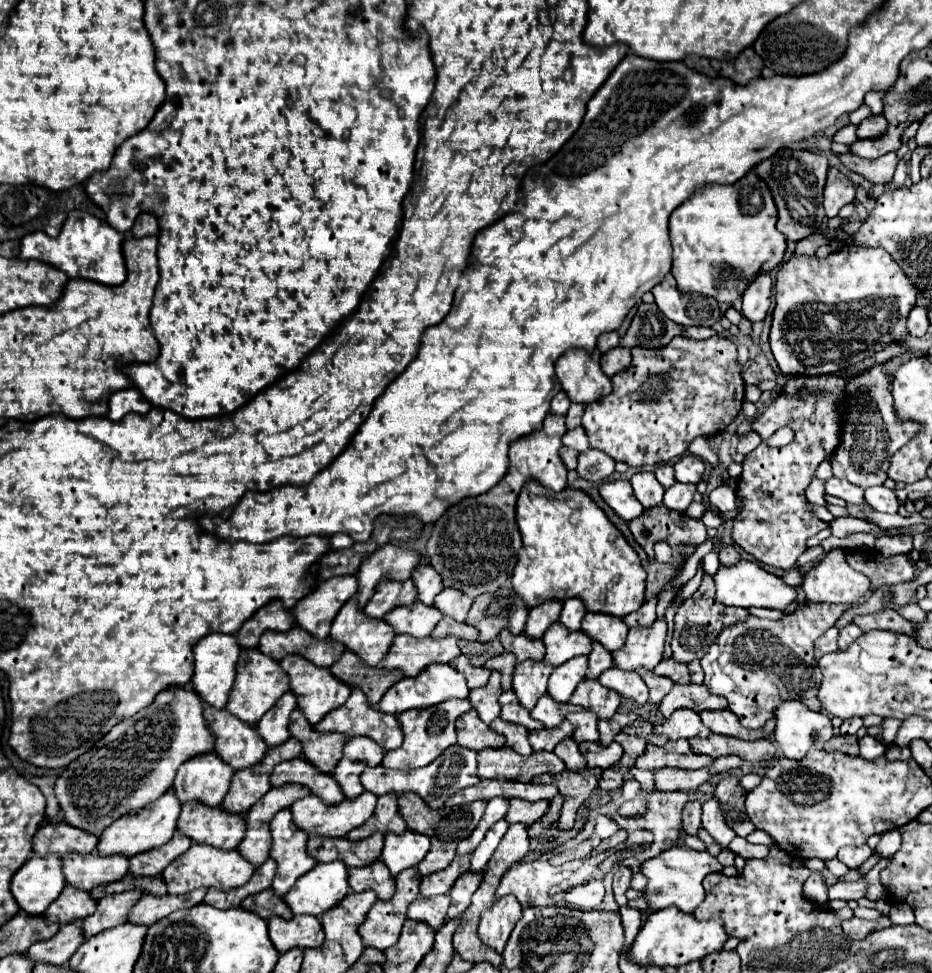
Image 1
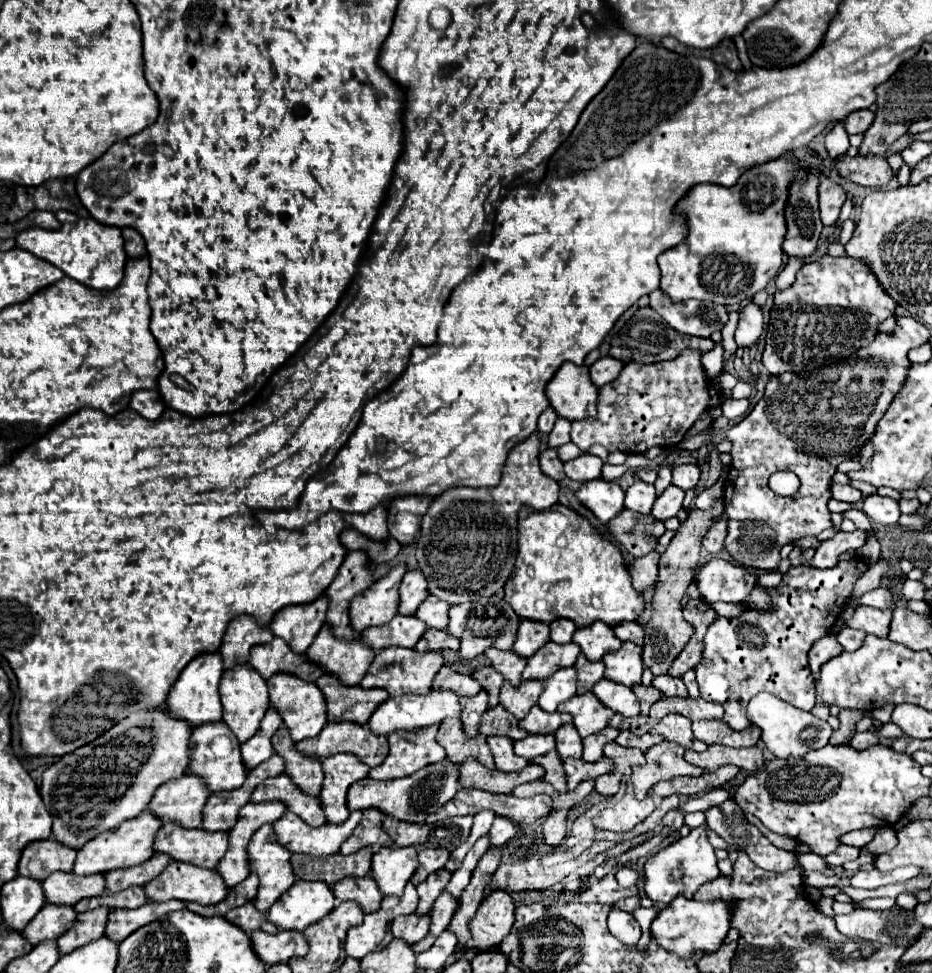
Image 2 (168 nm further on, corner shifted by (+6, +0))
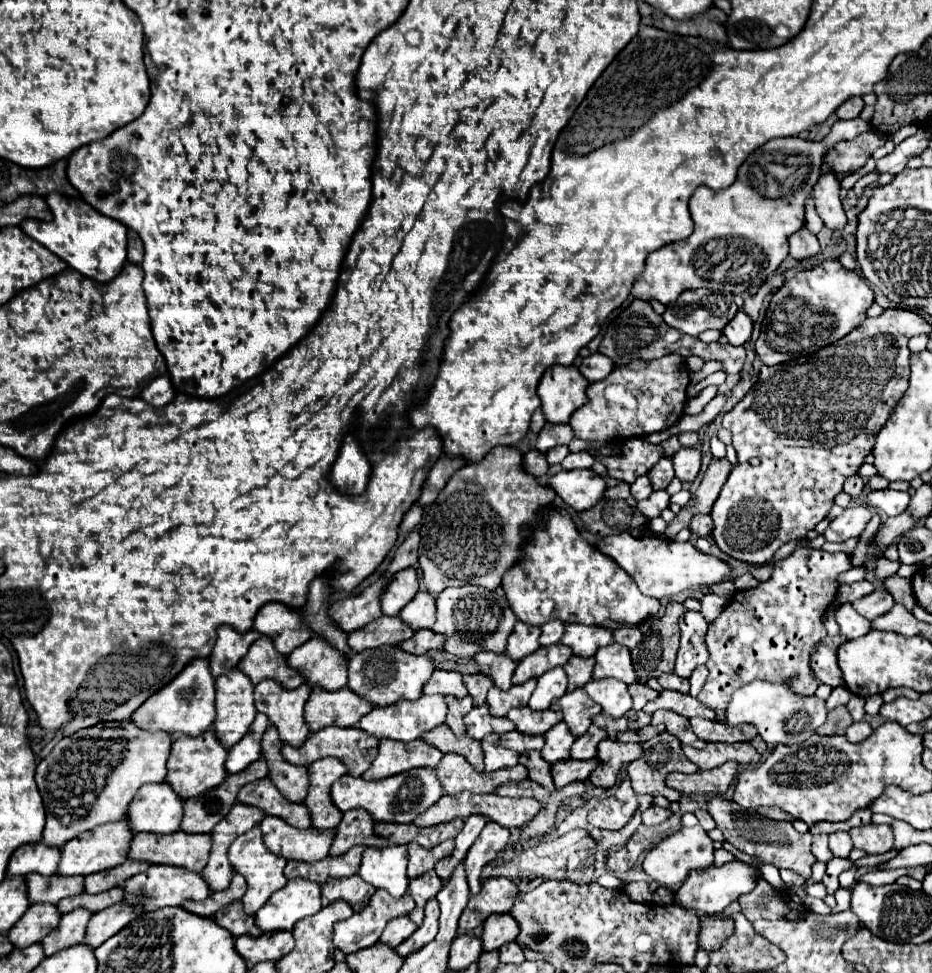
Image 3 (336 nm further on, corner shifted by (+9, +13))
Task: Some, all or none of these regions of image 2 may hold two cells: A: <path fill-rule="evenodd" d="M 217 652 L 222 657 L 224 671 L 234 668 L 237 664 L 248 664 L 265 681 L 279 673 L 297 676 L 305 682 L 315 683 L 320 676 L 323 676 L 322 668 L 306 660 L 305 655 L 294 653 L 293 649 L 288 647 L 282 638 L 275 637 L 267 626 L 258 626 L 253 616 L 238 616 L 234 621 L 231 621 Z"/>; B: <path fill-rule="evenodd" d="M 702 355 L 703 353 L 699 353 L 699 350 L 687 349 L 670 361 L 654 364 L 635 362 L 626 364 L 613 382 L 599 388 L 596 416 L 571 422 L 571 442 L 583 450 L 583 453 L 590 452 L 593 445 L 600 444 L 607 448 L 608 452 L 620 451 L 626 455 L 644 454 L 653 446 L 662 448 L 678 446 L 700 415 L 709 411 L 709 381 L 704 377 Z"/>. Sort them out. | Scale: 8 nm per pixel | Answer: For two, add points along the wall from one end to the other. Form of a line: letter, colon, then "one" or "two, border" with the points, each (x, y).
A: two, border (275, 637), (265, 643), (254, 645), (249, 651), (247, 663)
B: one

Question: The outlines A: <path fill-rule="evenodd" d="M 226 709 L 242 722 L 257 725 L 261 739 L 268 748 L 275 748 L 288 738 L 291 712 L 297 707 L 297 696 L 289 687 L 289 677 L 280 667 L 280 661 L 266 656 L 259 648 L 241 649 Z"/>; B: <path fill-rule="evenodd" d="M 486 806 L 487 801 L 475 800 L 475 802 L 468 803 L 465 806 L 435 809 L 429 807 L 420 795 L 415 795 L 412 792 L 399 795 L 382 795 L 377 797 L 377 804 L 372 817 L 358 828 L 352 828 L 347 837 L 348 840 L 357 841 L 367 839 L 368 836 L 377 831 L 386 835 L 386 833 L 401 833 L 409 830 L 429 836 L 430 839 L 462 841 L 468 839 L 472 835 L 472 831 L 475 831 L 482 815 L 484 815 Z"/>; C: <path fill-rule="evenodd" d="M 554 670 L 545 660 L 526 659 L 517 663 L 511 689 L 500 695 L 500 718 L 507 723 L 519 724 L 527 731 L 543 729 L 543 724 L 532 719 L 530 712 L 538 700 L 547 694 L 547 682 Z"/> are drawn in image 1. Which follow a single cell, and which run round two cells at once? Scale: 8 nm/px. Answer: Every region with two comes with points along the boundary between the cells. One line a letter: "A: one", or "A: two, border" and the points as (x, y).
A: two, border (289, 691), (286, 691), (273, 704), (257, 724)
B: two, border (398, 795), (396, 806), (407, 829)
C: two, border (511, 688), (516, 696), (516, 700), (530, 711)

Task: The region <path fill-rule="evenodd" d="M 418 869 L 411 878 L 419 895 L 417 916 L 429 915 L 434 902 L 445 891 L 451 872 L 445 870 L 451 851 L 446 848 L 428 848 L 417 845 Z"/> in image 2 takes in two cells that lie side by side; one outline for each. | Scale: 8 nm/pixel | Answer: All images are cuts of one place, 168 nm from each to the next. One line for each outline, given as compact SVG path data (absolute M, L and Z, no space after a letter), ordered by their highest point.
M417 845L415 849L419 865L411 878L411 882L415 887L418 887L428 876L445 869L446 862L450 859L451 851L446 850L446 848L422 847L422 845Z
M441 869L439 872L434 872L434 875L428 876L424 882L417 887L419 895L418 907L415 913L417 916L429 915L434 902L440 896L442 891L445 891L448 881L450 881L451 872Z

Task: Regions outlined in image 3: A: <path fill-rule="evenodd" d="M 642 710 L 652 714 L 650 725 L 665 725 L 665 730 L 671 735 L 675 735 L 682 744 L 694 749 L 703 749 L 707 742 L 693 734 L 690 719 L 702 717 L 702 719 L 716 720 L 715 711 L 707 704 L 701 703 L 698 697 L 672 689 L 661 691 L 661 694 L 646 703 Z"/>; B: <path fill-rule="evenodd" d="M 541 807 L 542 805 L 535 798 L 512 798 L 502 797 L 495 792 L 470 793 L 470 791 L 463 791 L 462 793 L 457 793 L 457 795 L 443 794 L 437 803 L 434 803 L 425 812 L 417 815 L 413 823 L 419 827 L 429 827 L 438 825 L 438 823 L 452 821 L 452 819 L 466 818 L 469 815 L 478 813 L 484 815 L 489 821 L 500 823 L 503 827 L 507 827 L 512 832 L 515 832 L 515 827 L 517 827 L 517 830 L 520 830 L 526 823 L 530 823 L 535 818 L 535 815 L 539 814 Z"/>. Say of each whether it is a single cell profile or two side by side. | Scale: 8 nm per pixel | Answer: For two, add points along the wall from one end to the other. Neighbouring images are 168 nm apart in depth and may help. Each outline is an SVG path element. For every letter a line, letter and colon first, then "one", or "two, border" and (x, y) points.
A: two, border (652, 714), (658, 708), (666, 708), (685, 716), (689, 720)
B: one

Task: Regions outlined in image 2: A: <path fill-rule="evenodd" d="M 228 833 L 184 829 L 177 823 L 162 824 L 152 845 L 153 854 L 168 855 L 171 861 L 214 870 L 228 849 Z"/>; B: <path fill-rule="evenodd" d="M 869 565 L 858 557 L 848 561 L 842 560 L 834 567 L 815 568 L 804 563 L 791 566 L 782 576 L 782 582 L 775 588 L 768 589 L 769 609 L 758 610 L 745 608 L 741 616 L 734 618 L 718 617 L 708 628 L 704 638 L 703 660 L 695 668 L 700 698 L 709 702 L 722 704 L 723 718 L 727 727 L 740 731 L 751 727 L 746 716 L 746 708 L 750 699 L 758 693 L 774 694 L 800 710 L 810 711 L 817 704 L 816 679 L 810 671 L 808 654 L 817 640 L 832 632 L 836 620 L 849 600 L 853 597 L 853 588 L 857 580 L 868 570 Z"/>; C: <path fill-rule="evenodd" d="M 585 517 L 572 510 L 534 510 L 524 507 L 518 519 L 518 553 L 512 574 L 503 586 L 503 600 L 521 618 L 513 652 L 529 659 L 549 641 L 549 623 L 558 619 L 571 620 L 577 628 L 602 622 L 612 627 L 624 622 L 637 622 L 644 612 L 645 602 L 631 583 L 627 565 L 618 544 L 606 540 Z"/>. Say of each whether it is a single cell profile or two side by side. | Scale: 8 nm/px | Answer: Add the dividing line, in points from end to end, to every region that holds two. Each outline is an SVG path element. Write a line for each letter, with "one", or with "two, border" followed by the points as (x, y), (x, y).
A: one
B: one
C: two, border (521, 620), (530, 619), (548, 623)

